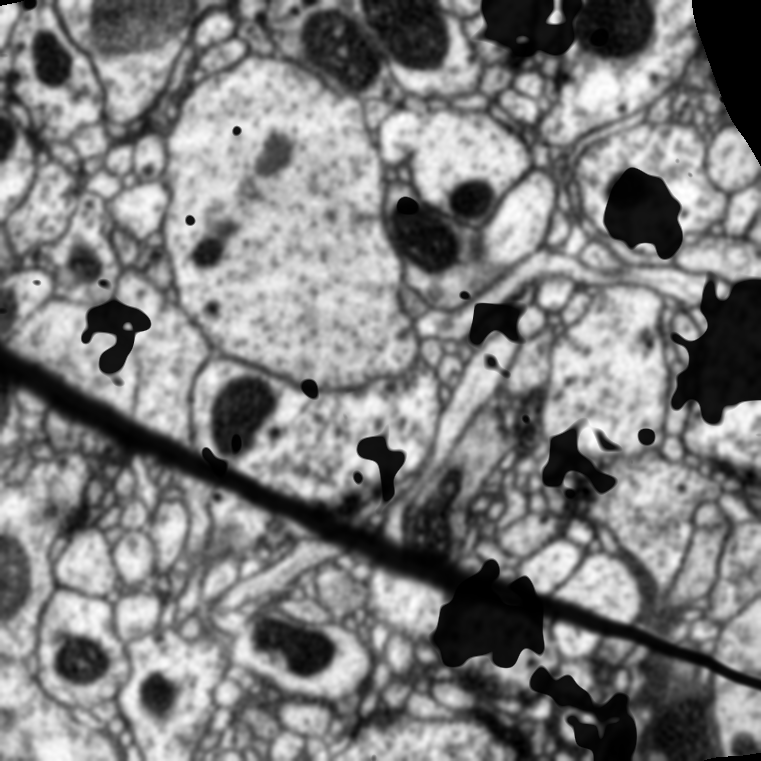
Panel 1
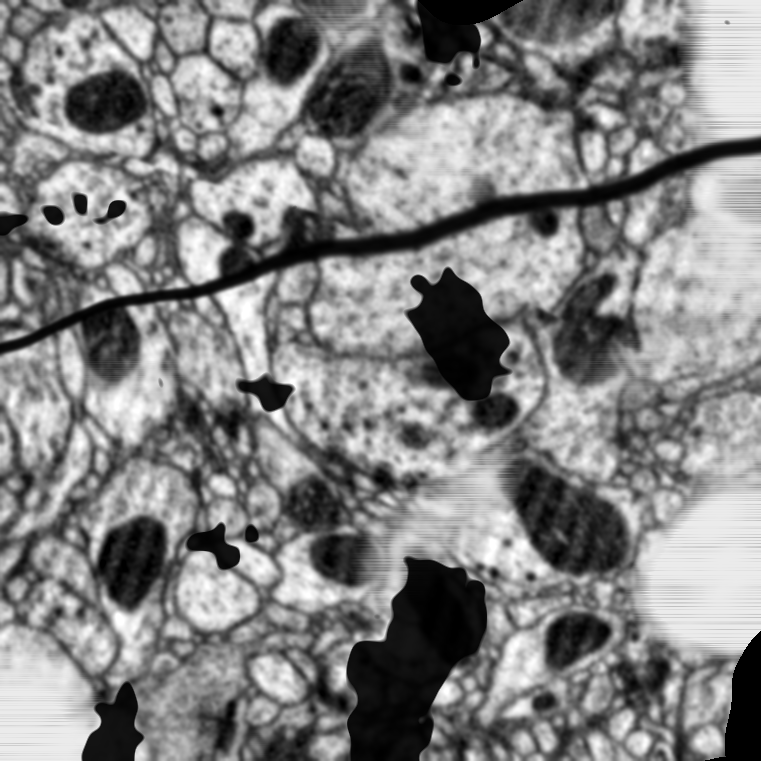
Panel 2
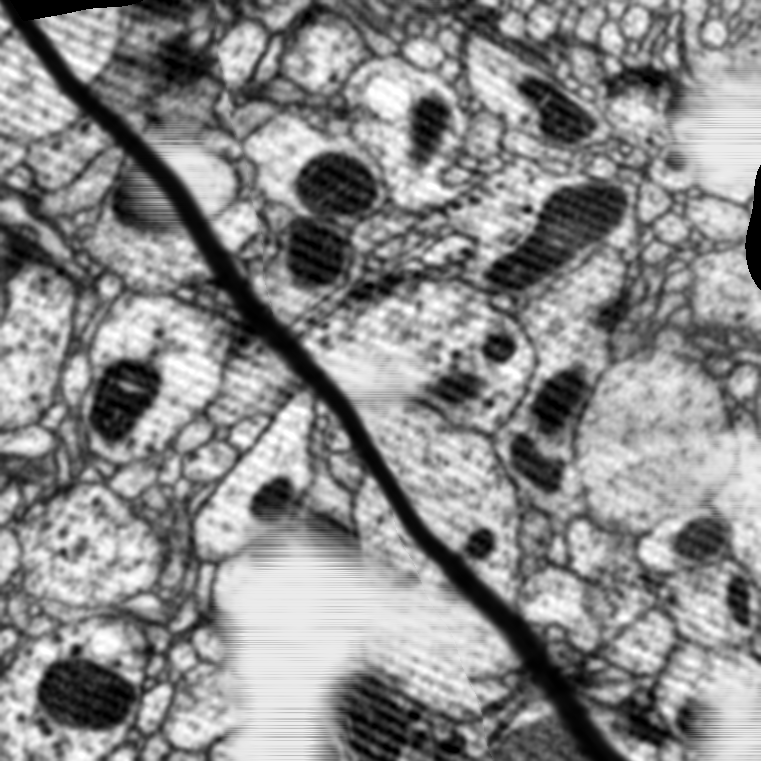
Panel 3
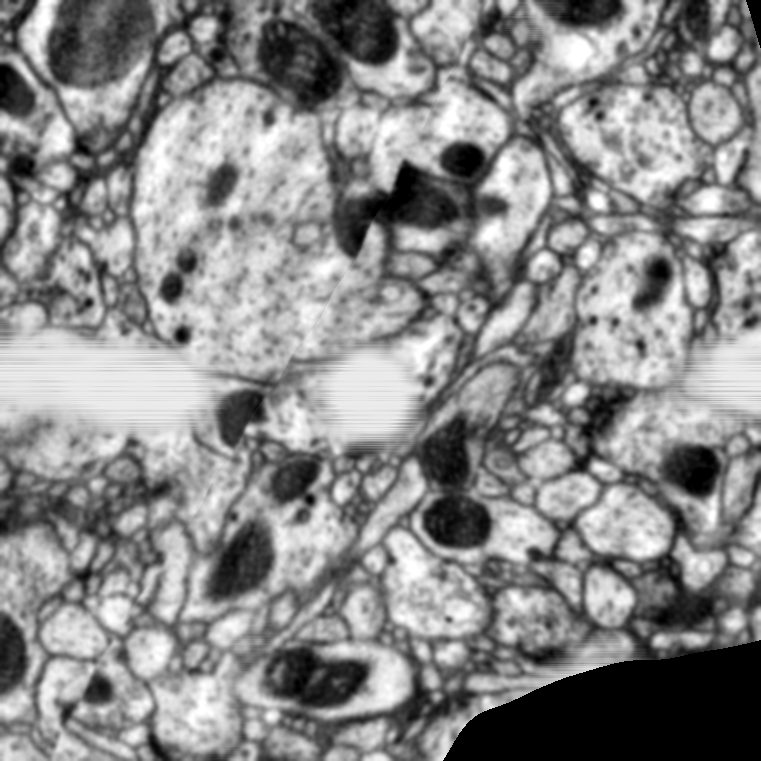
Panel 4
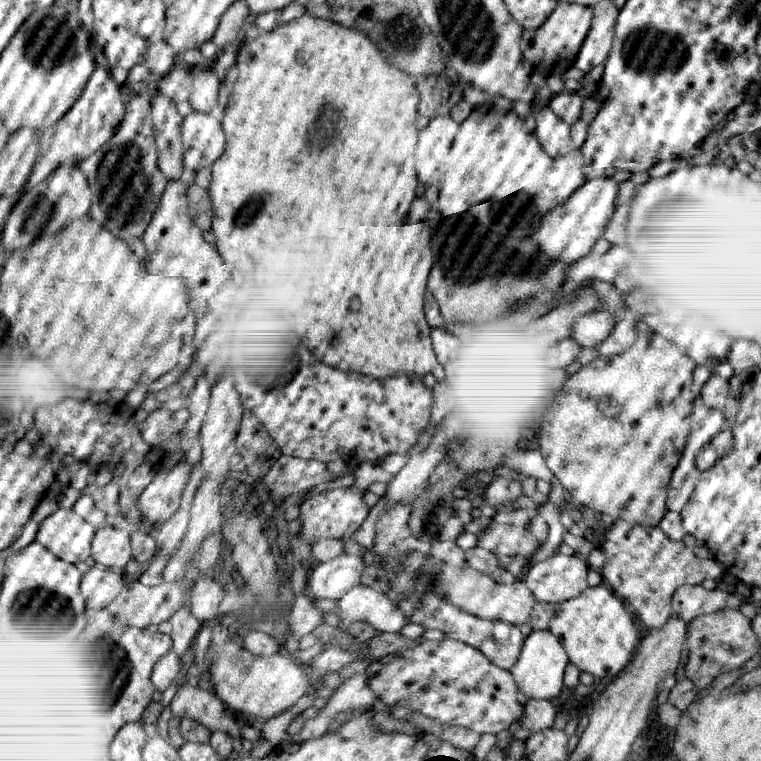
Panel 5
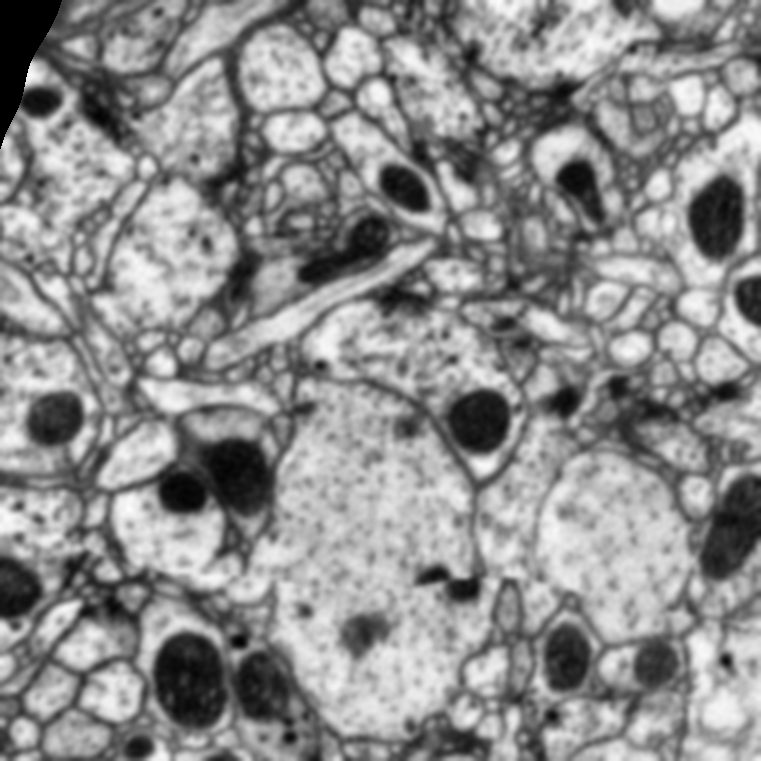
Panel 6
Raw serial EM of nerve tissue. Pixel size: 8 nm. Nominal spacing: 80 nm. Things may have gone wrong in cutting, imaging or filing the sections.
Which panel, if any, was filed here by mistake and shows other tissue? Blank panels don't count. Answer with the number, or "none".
none

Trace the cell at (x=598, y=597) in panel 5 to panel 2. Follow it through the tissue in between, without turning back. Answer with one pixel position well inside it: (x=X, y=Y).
(x=211, y=596)

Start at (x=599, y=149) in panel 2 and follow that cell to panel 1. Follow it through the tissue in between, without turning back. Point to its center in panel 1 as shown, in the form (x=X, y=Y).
(x=151, y=156)

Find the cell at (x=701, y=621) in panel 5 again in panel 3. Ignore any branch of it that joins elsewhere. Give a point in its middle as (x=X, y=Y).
(x=59, y=158)

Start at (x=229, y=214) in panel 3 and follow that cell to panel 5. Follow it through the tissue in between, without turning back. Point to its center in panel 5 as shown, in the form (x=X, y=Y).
(x=565, y=576)

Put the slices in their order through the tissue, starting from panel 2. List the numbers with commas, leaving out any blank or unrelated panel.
2, 3, 4, 1, 6, 5

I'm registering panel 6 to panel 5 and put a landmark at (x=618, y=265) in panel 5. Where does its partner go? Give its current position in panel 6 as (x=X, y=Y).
(x=118, y=406)

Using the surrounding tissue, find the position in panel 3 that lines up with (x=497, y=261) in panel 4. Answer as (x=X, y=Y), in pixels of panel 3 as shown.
(x=286, y=447)

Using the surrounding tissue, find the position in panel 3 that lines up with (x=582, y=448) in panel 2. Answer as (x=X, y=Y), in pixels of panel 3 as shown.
(x=584, y=293)

